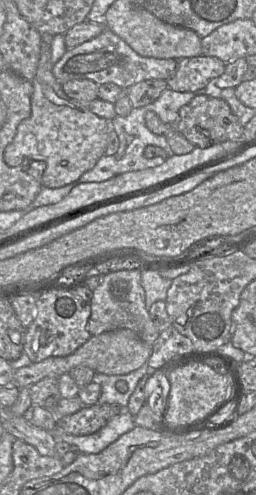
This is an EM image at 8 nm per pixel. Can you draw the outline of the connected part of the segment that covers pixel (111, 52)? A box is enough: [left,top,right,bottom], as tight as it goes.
[53,29,178,89]

